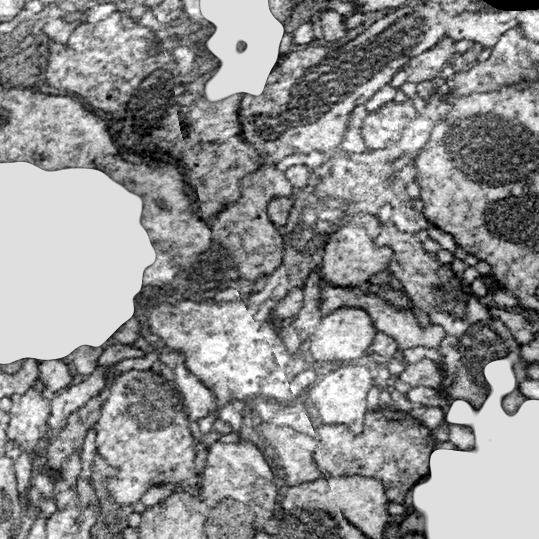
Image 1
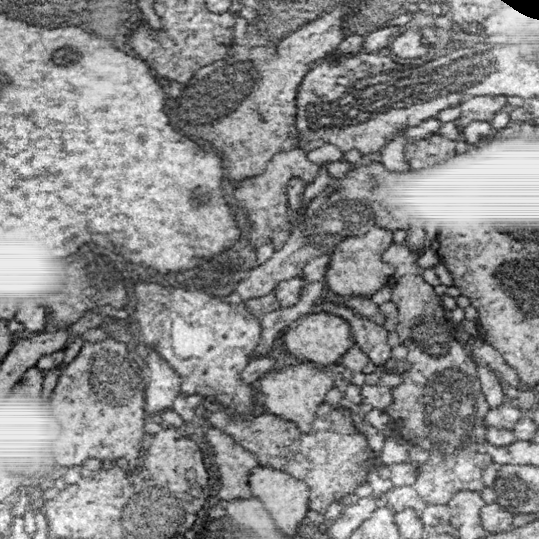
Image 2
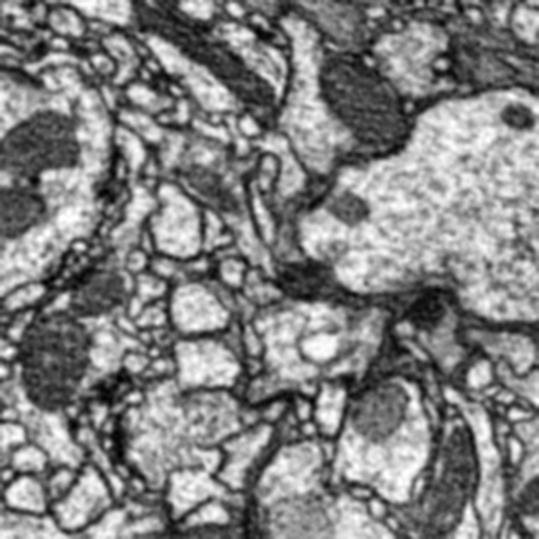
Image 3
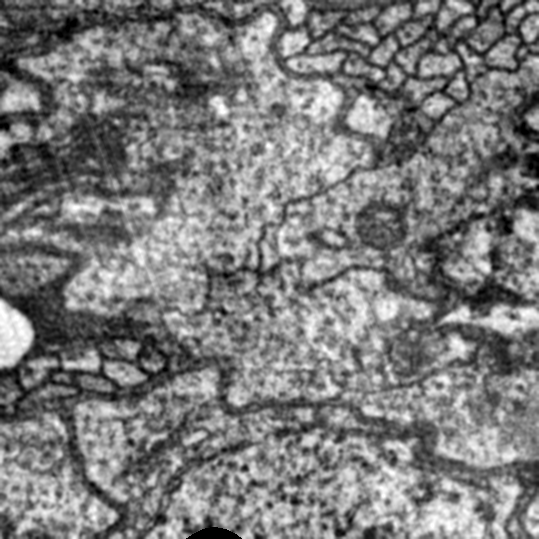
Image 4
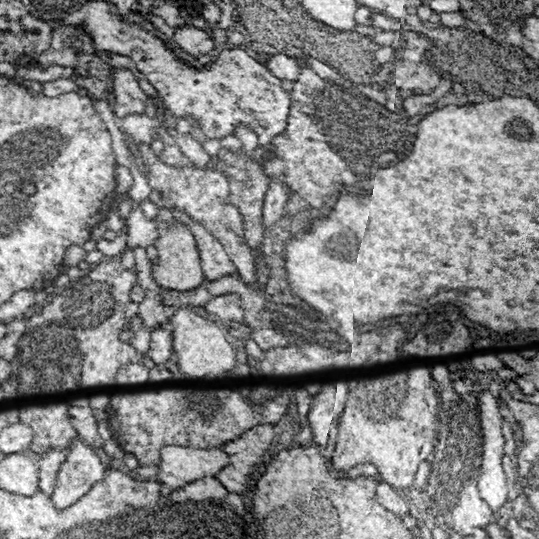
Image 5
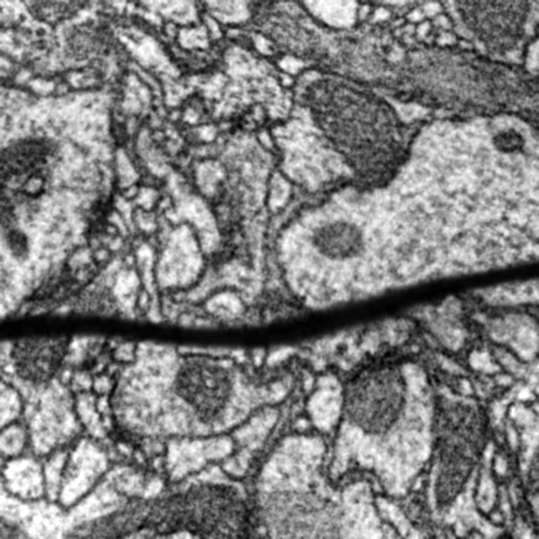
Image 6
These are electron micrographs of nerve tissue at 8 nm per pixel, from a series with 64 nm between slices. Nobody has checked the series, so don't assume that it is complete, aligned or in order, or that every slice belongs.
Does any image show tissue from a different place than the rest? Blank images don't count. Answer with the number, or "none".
4

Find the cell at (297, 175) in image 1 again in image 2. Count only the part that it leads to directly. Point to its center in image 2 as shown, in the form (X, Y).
(336, 170)

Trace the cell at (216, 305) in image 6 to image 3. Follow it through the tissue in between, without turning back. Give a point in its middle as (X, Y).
(232, 271)

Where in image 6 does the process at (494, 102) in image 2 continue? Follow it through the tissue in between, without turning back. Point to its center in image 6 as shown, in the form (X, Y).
(135, 99)

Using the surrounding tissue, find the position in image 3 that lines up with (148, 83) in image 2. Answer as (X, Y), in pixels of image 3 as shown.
(438, 119)

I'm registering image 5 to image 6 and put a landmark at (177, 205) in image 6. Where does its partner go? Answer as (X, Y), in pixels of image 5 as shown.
(174, 214)

